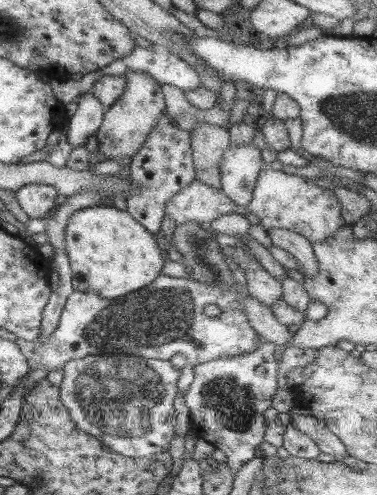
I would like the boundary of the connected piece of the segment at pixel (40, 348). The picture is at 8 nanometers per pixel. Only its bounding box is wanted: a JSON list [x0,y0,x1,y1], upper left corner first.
[16,257,257,370]

